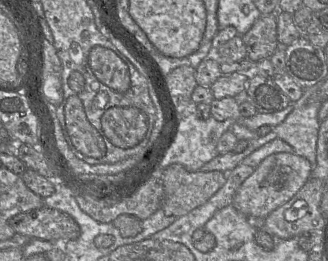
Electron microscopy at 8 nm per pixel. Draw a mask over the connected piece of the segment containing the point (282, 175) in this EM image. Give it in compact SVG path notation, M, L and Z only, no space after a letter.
M274 153L266 157L242 183L232 205L249 219L263 220L289 201L311 177L312 164L295 153Z

